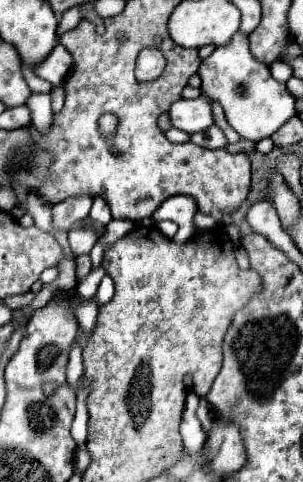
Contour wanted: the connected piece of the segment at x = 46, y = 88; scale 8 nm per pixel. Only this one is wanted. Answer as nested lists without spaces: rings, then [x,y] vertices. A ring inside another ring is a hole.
[[[23,63],[21,69],[23,76],[25,76],[25,81],[29,84],[29,88],[31,88],[31,92],[35,92],[35,94],[39,94],[39,92],[51,92],[53,86],[47,80],[41,80],[39,76],[35,76],[35,72]]]

